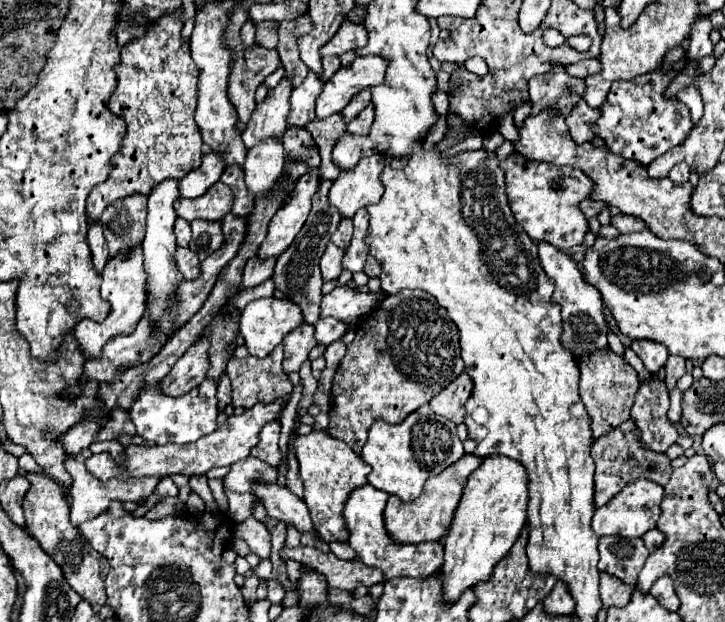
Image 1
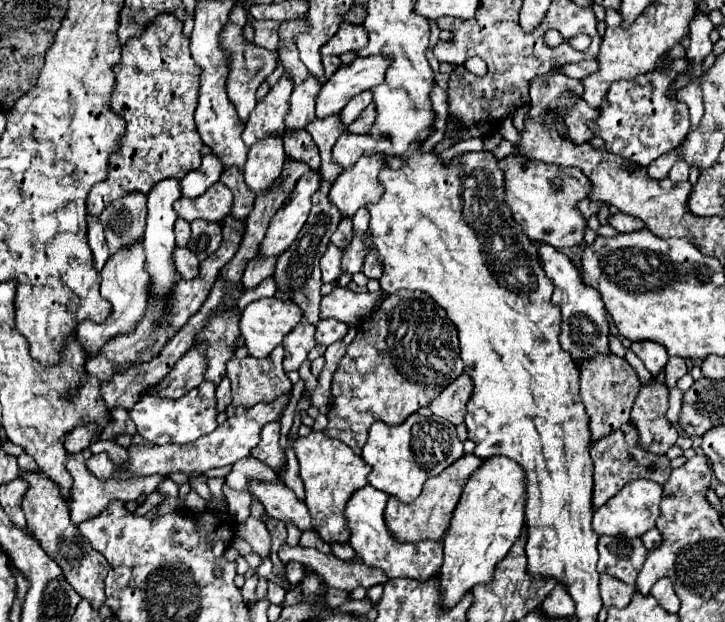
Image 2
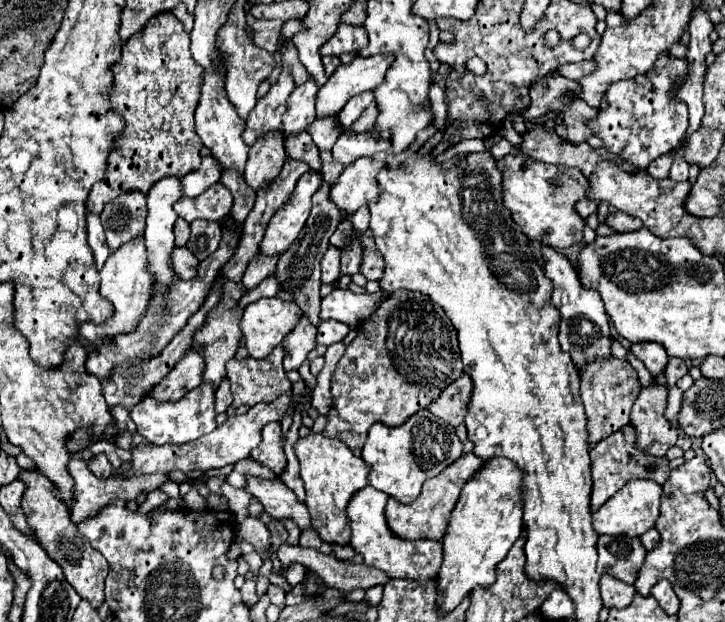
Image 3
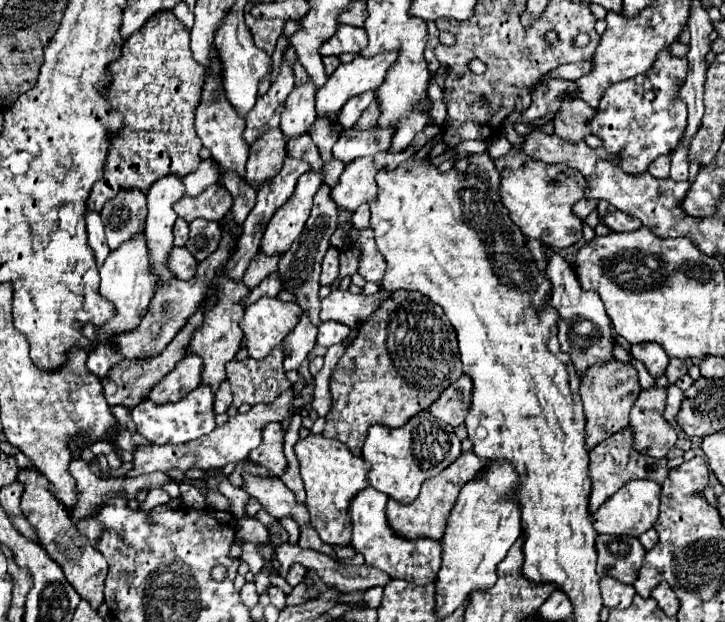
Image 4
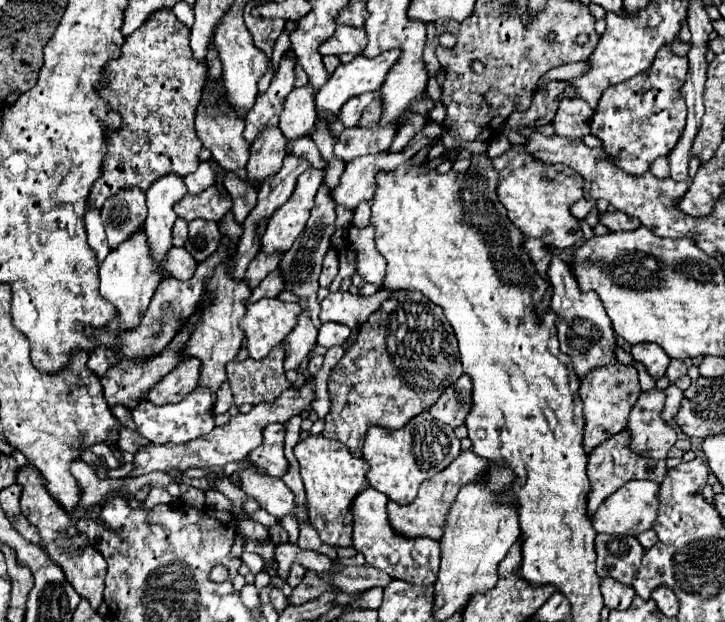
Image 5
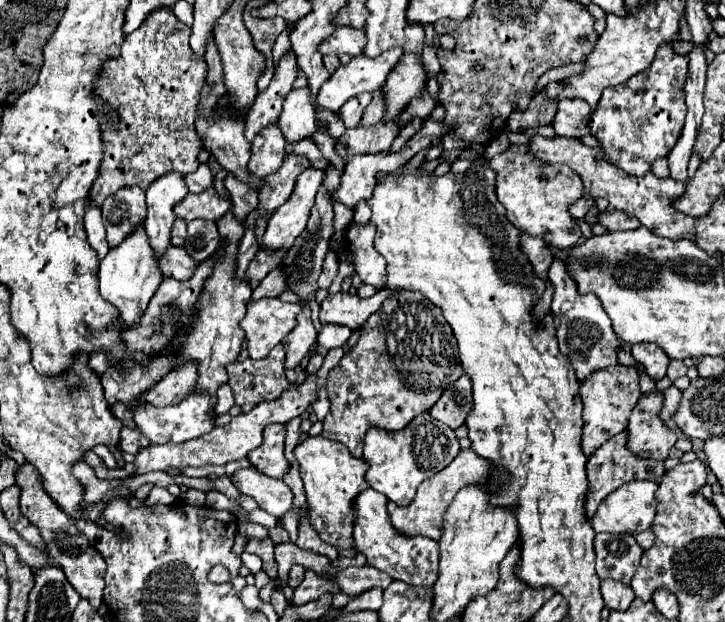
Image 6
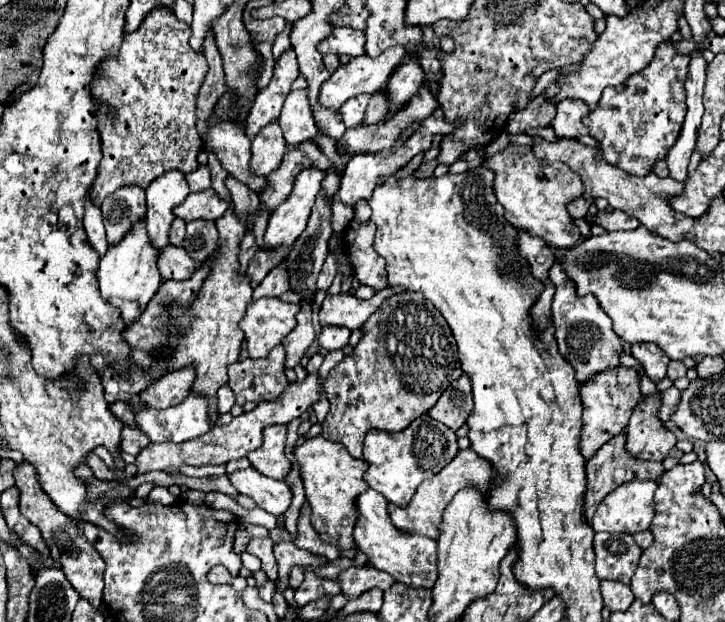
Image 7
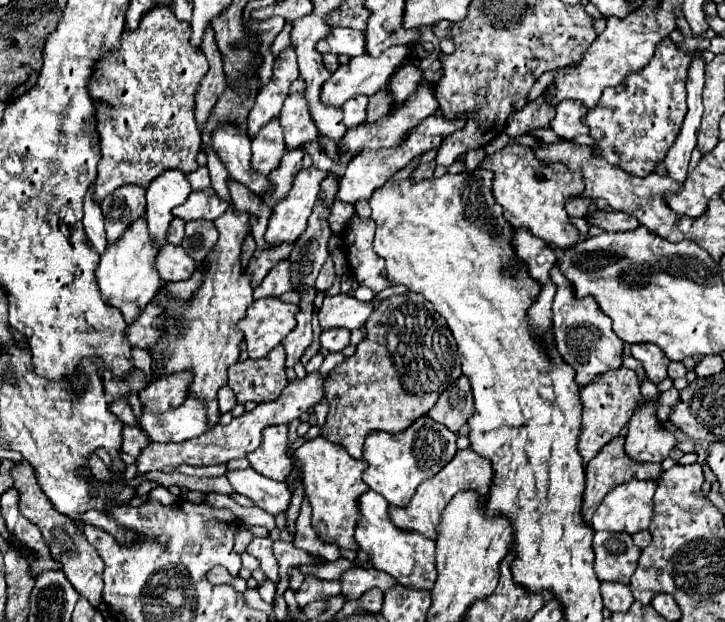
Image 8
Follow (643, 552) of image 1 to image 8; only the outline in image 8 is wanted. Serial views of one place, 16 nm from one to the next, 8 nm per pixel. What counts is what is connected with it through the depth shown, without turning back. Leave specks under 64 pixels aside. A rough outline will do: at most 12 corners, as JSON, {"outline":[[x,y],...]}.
{"outline":[[596,532],[598,580],[628,584],[640,556],[632,538]]}

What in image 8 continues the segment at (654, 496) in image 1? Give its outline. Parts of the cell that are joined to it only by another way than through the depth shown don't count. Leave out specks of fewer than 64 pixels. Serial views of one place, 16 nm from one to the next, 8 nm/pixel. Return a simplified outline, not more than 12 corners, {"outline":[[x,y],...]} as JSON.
{"outline":[[654,480],[612,488],[592,528],[640,532],[652,520]]}

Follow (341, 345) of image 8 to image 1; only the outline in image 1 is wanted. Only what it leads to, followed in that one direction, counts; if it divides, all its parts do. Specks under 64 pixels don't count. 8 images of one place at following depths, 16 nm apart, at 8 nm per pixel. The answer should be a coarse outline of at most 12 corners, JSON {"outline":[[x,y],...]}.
{"outline":[[320,318],[318,344],[332,344],[346,334],[348,326],[336,318]]}

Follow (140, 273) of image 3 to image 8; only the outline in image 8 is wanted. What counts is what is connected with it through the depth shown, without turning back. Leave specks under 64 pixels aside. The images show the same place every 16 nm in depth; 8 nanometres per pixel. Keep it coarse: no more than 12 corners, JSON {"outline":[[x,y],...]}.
{"outline":[[140,216],[108,244],[100,292],[134,322],[160,290],[160,246]]}

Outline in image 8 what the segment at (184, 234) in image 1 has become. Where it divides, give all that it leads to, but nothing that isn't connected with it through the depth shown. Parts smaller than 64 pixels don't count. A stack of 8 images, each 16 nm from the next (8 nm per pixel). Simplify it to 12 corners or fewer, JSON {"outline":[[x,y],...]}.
{"outline":[[174,218],[168,228],[168,242],[180,244],[184,220]]}

